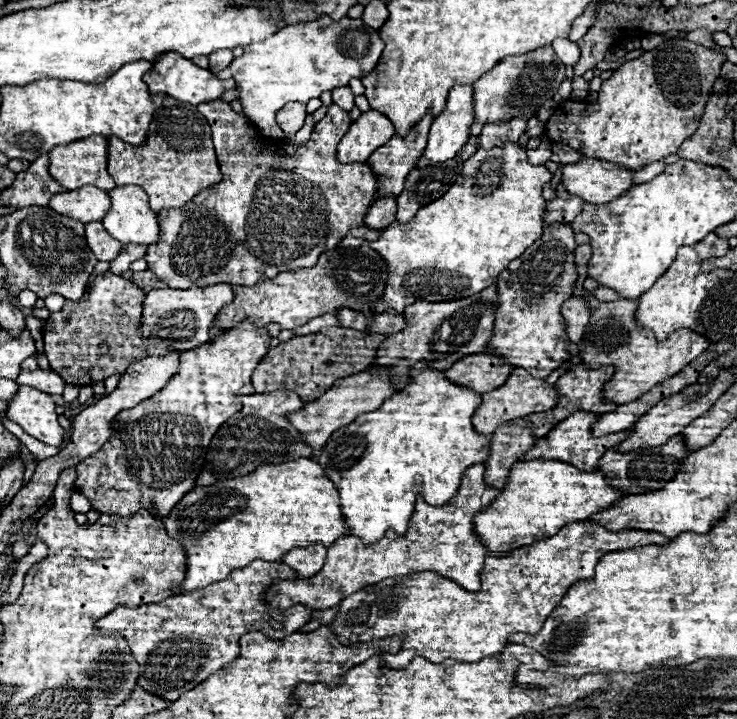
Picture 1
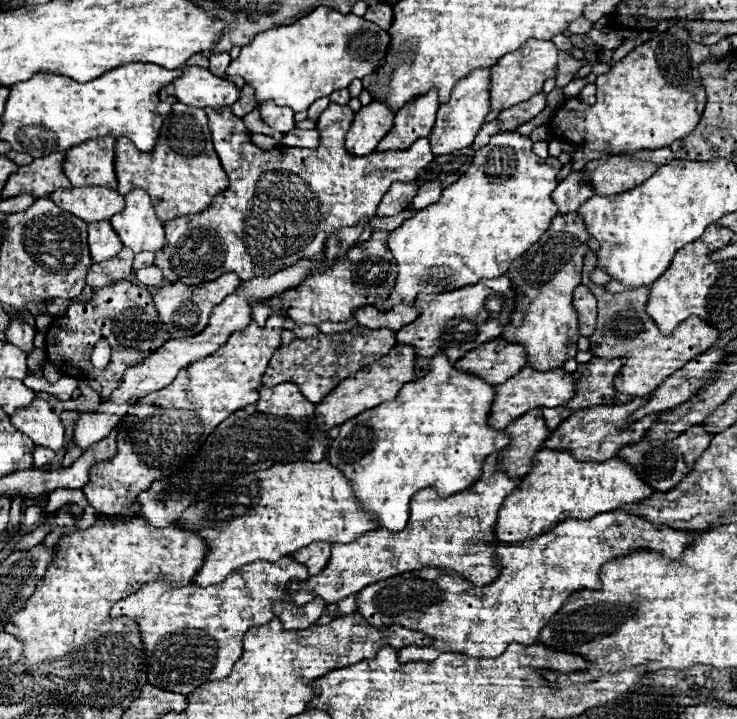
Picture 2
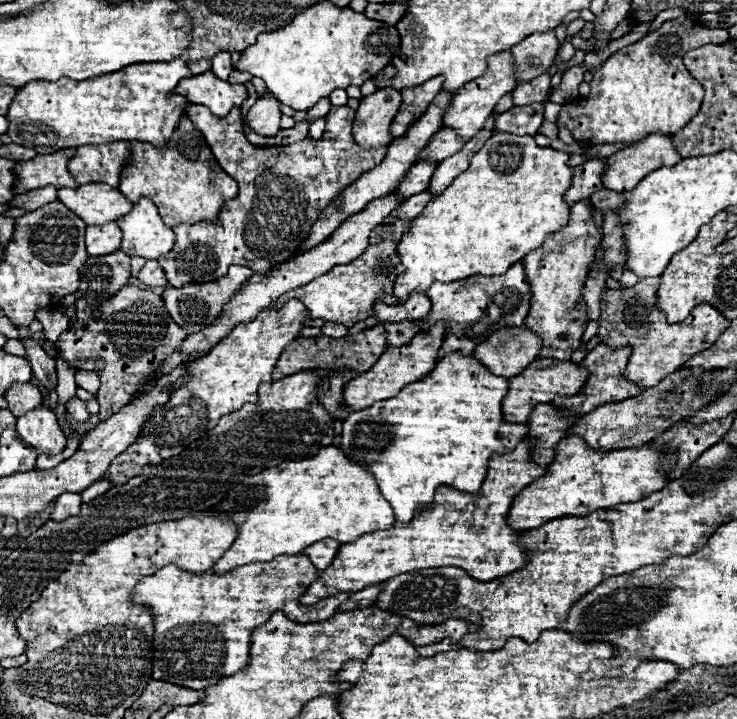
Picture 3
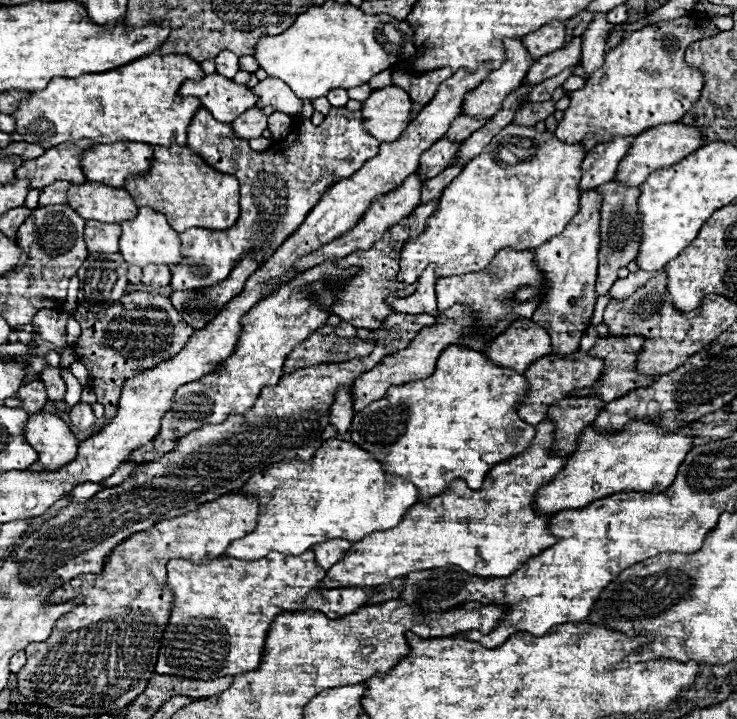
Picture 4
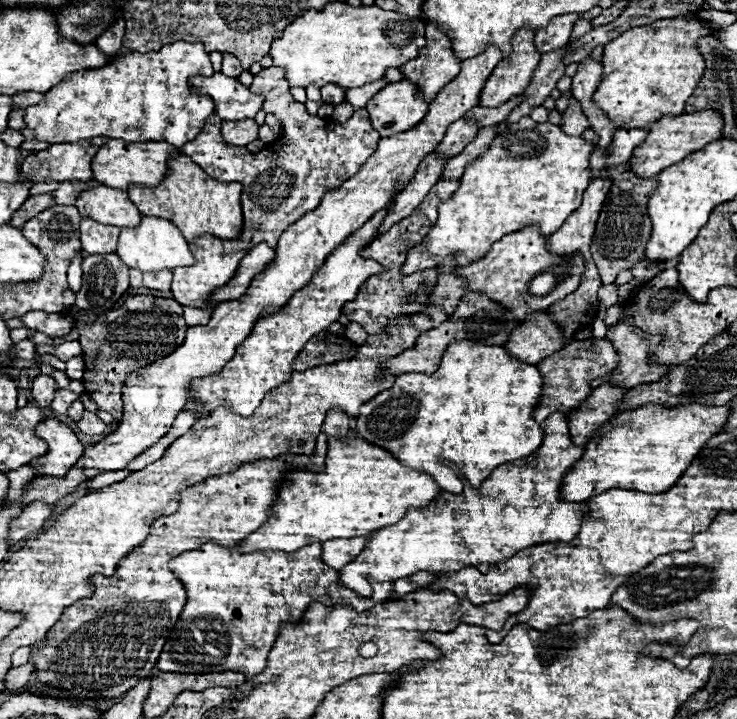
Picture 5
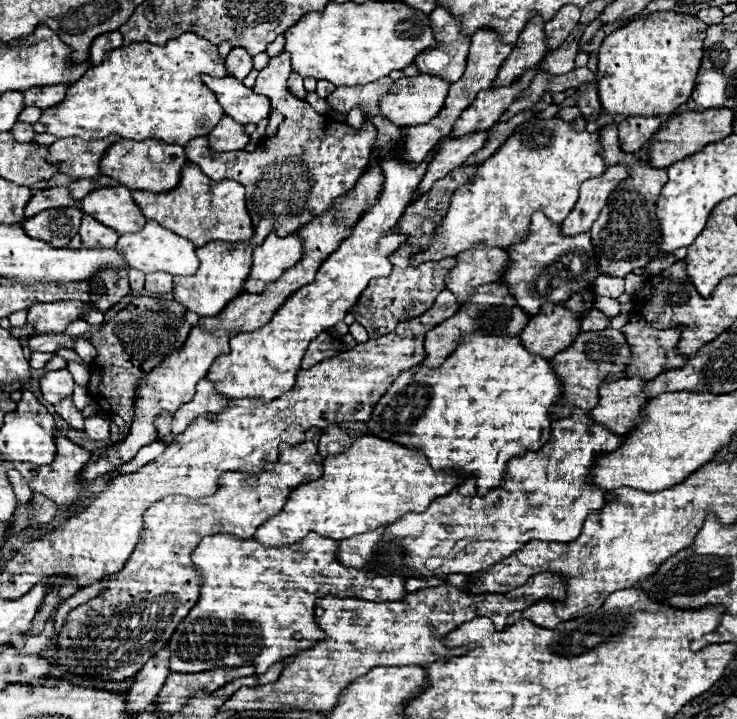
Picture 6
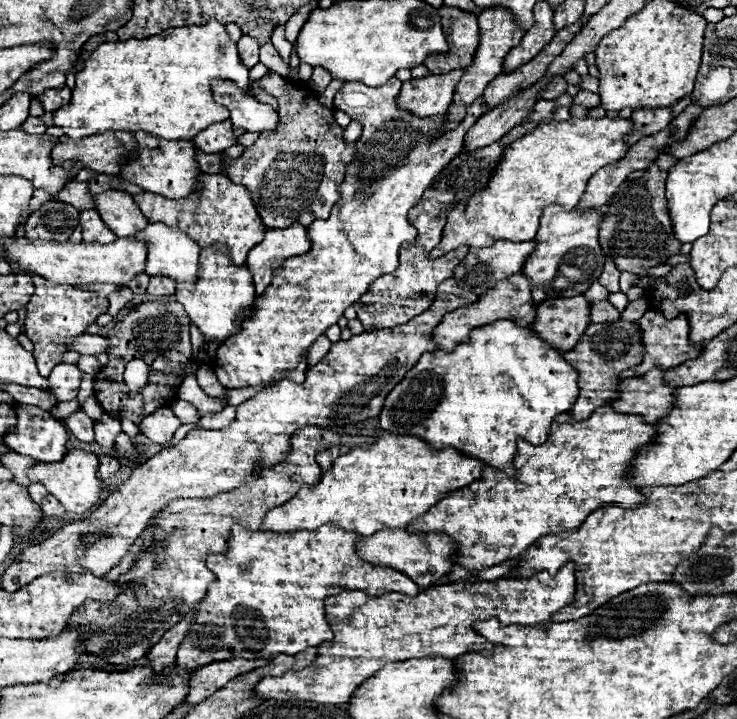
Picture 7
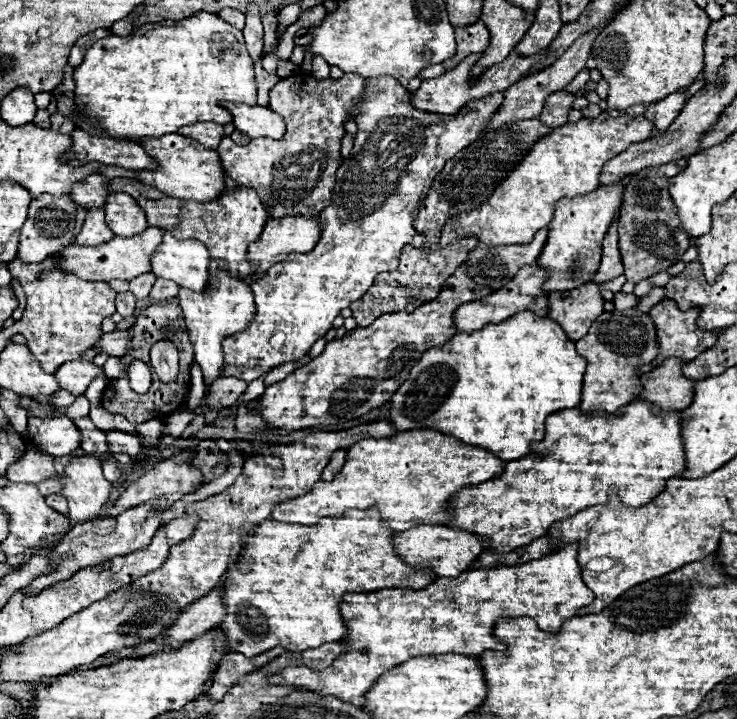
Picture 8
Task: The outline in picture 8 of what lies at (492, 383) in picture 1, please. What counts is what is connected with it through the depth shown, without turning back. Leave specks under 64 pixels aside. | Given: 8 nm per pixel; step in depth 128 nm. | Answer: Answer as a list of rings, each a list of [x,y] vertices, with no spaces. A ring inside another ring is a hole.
[[[590,282],[570,292],[548,294],[548,318],[562,326],[570,340],[586,336],[590,324],[604,312],[598,284]]]

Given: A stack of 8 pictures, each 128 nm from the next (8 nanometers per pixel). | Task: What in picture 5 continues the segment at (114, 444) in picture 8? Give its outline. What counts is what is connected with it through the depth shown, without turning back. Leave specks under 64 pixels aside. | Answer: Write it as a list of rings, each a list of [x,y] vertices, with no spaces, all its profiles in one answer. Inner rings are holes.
[[[84,410],[82,418],[76,424],[78,424],[80,432],[90,434],[90,436],[96,436],[96,434],[104,434],[106,432],[106,424],[94,412],[88,412],[88,410]]]

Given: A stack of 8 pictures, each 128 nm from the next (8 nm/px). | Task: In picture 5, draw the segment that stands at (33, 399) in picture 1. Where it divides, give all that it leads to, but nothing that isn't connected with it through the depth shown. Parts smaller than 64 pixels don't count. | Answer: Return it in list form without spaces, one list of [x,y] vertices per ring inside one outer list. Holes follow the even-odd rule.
[[[44,418],[36,426],[36,436],[48,444],[46,456],[30,462],[36,468],[36,476],[64,476],[84,452],[76,434],[58,418]]]

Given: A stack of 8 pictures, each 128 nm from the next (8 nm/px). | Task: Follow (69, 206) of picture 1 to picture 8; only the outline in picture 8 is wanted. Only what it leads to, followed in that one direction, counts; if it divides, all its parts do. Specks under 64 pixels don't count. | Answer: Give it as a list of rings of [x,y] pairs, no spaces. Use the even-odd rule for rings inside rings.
[[[124,192],[110,194],[102,210],[106,214],[106,224],[116,236],[136,236],[148,228],[146,214],[138,208],[136,200]]]

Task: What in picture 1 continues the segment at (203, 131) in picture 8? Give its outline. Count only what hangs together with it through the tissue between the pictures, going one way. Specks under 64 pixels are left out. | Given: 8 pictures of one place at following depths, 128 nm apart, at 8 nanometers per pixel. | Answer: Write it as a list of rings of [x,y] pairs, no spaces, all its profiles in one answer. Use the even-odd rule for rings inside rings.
[[[286,104],[286,108],[282,108],[282,112],[276,114],[276,122],[286,136],[294,136],[302,128],[304,118],[306,118],[306,104]]]

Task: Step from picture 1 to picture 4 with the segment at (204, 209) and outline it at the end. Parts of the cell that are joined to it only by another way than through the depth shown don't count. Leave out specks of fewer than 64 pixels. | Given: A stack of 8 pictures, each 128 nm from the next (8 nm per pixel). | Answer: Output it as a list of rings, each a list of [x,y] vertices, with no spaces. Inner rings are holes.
[[[332,107],[326,120],[316,128],[304,122],[280,144],[264,152],[252,150],[248,140],[232,132],[230,124],[218,124],[206,108],[200,108],[188,126],[188,144],[194,152],[204,156],[212,168],[238,178],[240,218],[228,230],[188,228],[180,234],[184,260],[170,266],[174,290],[192,290],[222,282],[246,254],[254,254],[254,260],[260,264],[266,262],[278,246],[302,226],[324,192],[358,172],[366,160],[378,154],[380,146],[378,140],[364,132],[360,112],[348,112],[345,107]],[[458,116],[458,120],[454,120],[454,124],[450,124],[450,132],[446,132],[444,138],[460,144],[472,132],[476,132],[478,128],[482,128],[482,124],[486,124],[486,120],[474,120],[474,118],[468,118],[468,116]]]

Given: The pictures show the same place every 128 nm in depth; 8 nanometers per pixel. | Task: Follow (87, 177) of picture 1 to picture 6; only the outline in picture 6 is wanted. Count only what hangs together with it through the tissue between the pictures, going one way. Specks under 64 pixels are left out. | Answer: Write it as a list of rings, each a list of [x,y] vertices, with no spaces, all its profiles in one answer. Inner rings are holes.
[[[120,140],[112,144],[106,156],[100,160],[102,176],[114,178],[122,186],[130,190],[146,190],[146,192],[168,192],[176,188],[178,174],[186,164],[186,154],[182,146],[176,144],[162,144],[156,140]]]

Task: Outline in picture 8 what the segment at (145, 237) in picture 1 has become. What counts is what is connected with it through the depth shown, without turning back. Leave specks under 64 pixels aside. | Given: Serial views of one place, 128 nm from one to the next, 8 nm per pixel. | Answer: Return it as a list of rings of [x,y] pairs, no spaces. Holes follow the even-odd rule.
[[[164,230],[164,240],[152,254],[152,272],[160,278],[174,280],[178,286],[190,288],[194,292],[202,292],[208,284],[206,282],[208,280],[208,262],[210,262],[210,256],[208,256],[206,246],[202,246],[202,242],[198,242],[198,240],[178,240],[170,232]]]

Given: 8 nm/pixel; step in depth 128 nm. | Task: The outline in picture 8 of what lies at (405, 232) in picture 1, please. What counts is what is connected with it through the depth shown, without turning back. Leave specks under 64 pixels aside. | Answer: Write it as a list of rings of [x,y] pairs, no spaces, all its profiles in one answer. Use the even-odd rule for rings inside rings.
[[[602,112],[598,118],[580,118],[578,122],[566,122],[554,128],[550,134],[538,138],[520,164],[502,180],[492,196],[460,216],[452,216],[442,228],[440,246],[460,238],[476,238],[484,244],[528,244],[538,228],[550,224],[554,204],[560,198],[586,196],[598,188],[598,176],[602,166],[624,152],[630,144],[648,140],[652,134],[650,120],[642,116],[618,116],[612,118]]]

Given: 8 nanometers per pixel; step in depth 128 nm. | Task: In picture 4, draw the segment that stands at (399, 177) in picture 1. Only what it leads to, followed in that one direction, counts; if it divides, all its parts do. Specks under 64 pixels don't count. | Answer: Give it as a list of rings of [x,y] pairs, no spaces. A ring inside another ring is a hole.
[[[450,68],[430,70],[424,74],[406,74],[402,70],[392,74],[392,84],[406,90],[412,100],[412,118],[434,98],[438,86],[452,76]]]

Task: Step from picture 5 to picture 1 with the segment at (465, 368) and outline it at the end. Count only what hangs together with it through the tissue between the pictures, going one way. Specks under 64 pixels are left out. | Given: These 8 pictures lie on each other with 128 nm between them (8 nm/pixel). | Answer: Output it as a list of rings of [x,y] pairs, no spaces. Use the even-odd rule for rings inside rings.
[[[414,364],[412,382],[408,386],[384,400],[378,410],[360,414],[350,426],[346,426],[344,436],[330,440],[320,450],[316,462],[324,468],[326,476],[334,482],[340,494],[342,516],[350,536],[358,536],[368,544],[372,540],[380,540],[388,528],[394,528],[396,534],[404,534],[412,514],[412,504],[418,494],[422,494],[424,500],[432,506],[442,506],[454,496],[464,470],[472,464],[486,462],[490,454],[490,438],[478,434],[470,422],[478,406],[480,394],[474,394],[464,386],[452,386],[444,378],[444,372],[434,372],[424,368],[424,364]]]

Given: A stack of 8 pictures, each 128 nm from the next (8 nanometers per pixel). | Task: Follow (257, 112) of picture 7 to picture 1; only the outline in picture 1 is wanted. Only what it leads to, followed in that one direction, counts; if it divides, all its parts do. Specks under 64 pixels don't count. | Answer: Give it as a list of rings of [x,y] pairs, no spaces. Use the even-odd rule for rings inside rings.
[[[166,52],[162,56],[156,58],[156,62],[152,64],[154,70],[150,70],[150,74],[144,76],[144,82],[148,84],[148,90],[152,94],[168,94],[168,96],[174,96],[176,100],[182,100],[182,102],[188,102],[188,104],[202,104],[202,102],[210,102],[210,100],[216,100],[220,98],[226,90],[232,90],[234,88],[234,80],[220,80],[216,78],[210,70],[204,70],[196,64],[192,64],[192,60],[186,60],[174,52]]]

